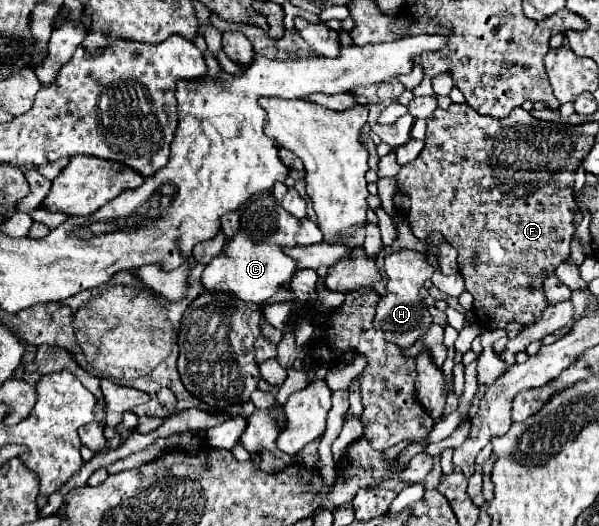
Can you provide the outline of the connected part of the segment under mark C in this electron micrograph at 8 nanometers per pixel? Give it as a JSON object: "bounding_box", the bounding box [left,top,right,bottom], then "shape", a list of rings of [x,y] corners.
{"bounding_box":[200,193,324,305],"shape":[[[264,193],[256,197],[242,209],[242,227],[234,239],[226,243],[226,253],[212,259],[206,265],[200,281],[208,293],[228,293],[240,297],[244,303],[262,305],[268,301],[286,281],[294,275],[296,263],[284,255],[284,247],[308,247],[320,243],[324,235],[320,235],[320,227],[314,221],[300,221],[288,215],[272,197],[272,193]]]}

